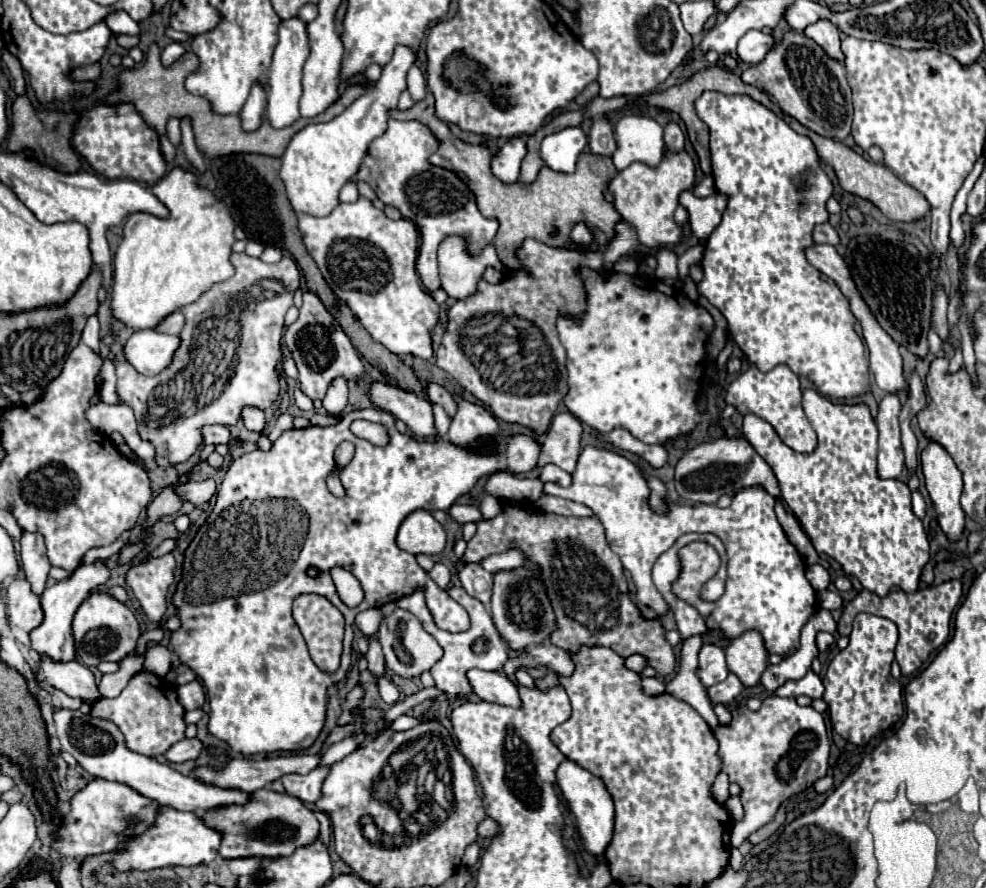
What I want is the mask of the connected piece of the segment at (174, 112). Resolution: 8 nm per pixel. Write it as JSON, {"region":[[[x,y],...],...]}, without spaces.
{"region":[[[151,45],[149,51],[145,53],[145,61],[135,67],[135,69],[129,69],[129,71],[123,71],[119,73],[117,77],[117,87],[113,93],[105,95],[99,103],[105,103],[105,105],[121,105],[121,103],[131,103],[135,107],[135,111],[143,117],[143,121],[153,129],[157,131],[157,135],[165,135],[165,127],[167,127],[167,121],[171,117],[177,117],[177,119],[185,119],[189,117],[191,119],[191,125],[193,125],[193,133],[195,133],[195,143],[199,147],[199,151],[203,153],[205,159],[215,159],[215,157],[225,157],[225,155],[233,155],[233,153],[259,153],[259,155],[269,155],[269,157],[281,157],[283,151],[287,149],[291,137],[301,131],[303,127],[307,127],[309,123],[325,123],[327,119],[331,119],[331,113],[341,113],[349,103],[353,103],[359,95],[365,93],[365,87],[347,87],[347,91],[343,93],[343,97],[331,105],[325,113],[321,113],[319,117],[313,117],[313,119],[299,119],[295,121],[293,125],[285,127],[285,129],[273,129],[267,121],[261,123],[261,127],[253,133],[247,133],[241,129],[241,119],[237,115],[215,115],[211,111],[211,105],[209,101],[197,97],[197,95],[191,95],[183,83],[185,83],[185,77],[189,73],[193,73],[195,69],[199,67],[199,59],[195,53],[187,51],[181,59],[177,59],[173,65],[165,67],[161,63],[161,55],[159,55],[159,47],[157,45]]]}

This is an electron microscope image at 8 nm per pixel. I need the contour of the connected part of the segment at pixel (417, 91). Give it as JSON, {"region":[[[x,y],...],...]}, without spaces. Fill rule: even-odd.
{"region":[[[413,65],[409,69],[409,75],[407,75],[407,91],[411,93],[413,101],[421,101],[427,95],[427,83],[425,83],[425,77],[419,71],[417,65]]]}

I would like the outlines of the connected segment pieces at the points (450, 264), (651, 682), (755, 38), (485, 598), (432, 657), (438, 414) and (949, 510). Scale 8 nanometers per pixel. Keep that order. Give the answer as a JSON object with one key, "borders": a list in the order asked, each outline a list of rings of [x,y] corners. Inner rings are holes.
{"borders":[[[[447,237],[439,245],[441,287],[449,297],[465,299],[477,291],[477,281],[483,277],[483,271],[491,263],[497,269],[503,269],[503,263],[497,259],[493,245],[483,249],[481,255],[471,257],[461,237]]],[[[643,679],[643,691],[647,695],[661,695],[665,693],[665,685],[659,681],[659,679]]],[[[747,31],[737,43],[737,57],[743,63],[755,65],[755,63],[763,61],[763,57],[767,55],[767,51],[773,45],[775,45],[773,35],[765,35],[761,31]]],[[[469,563],[465,565],[461,571],[459,571],[459,579],[461,579],[461,585],[463,589],[479,599],[481,603],[489,603],[491,601],[491,587],[493,587],[493,575],[487,573],[481,565],[477,563]]],[[[395,609],[395,613],[391,613],[389,617],[381,621],[379,641],[383,645],[387,667],[405,679],[419,677],[421,673],[429,671],[443,657],[443,649],[439,649],[439,643],[419,625],[419,619],[411,617],[411,613],[407,613],[405,609]]],[[[433,405],[433,413],[435,413],[435,427],[437,427],[439,435],[445,437],[447,429],[451,425],[451,417],[447,417],[447,413],[445,413],[445,409],[441,405]]],[[[929,443],[927,449],[921,453],[921,467],[923,467],[923,475],[925,475],[925,485],[927,491],[931,495],[931,501],[935,505],[937,511],[937,521],[941,531],[947,535],[949,541],[959,541],[963,535],[963,525],[965,525],[965,513],[959,505],[959,497],[961,497],[961,489],[963,489],[963,481],[961,481],[961,471],[957,469],[957,465],[953,463],[951,455],[939,445],[939,443]]]]}

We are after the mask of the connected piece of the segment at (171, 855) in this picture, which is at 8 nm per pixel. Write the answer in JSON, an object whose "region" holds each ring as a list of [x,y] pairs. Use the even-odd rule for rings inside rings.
{"region":[[[159,807],[155,821],[151,827],[147,827],[145,833],[139,837],[133,837],[127,841],[125,847],[121,847],[115,857],[111,859],[111,865],[119,871],[151,871],[159,867],[173,867],[173,865],[199,865],[199,863],[211,863],[217,859],[217,849],[221,845],[219,833],[209,829],[197,813],[185,813],[171,807]]]}

